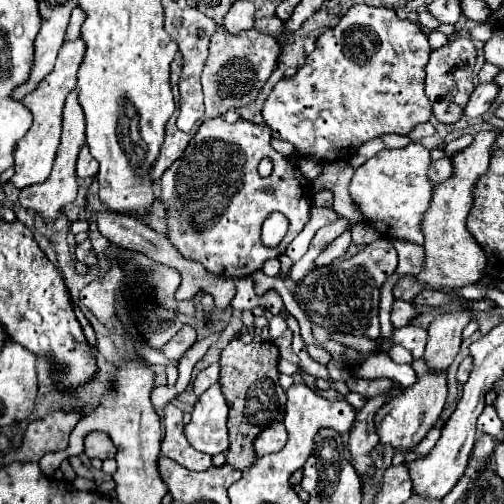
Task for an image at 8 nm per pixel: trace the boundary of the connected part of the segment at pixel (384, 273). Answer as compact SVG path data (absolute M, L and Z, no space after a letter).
M379 239L375 243L369 243L365 249L361 249L357 255L341 261L331 263L329 267L315 269L309 275L305 275L303 283L295 287L295 297L305 309L309 321L329 329L329 331L343 331L351 335L367 335L371 339L379 337L379 289L385 283L385 279L397 269L397 251L387 239Z

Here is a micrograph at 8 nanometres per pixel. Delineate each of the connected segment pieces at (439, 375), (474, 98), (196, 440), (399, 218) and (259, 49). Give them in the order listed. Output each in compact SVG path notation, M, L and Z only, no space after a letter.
M423 357L415 359L411 363L417 381L411 387L405 387L401 391L401 395L389 399L373 417L375 421L375 431L379 435L379 441L391 447L413 447L417 445L427 431L435 425L435 421L439 419L443 407L445 407L445 399L447 399L447 373L445 371L433 371Z
M495 81L491 83L479 83L465 107L465 115L469 117L481 117L489 107L491 103L495 101L495 97L499 95L499 85Z
M221 383L211 385L197 401L189 425L185 427L187 441L201 453L219 455L229 449L227 439L227 403Z
M409 143L403 149L379 151L375 157L355 169L349 193L359 205L365 221L383 237L405 239L423 245L421 217L429 209L433 197L433 185L427 179L431 161L429 149L425 149L421 143Z
M219 29L209 43L209 57L201 73L201 85L205 95L205 119L221 117L229 109L249 105L259 95L263 83L269 79L279 57L279 45L271 35L255 29L243 31L241 35L229 35Z

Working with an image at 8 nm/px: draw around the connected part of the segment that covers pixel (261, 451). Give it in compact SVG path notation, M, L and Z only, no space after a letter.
M279 421L279 423L269 425L257 435L257 441L253 441L253 449L257 457L263 457L269 453L281 451L285 443L287 443L287 431L285 431L285 425Z

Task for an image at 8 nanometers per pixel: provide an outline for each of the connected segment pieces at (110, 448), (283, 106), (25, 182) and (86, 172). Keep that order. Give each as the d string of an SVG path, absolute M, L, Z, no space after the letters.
M89 433L85 437L85 455L97 457L97 459L113 459L115 457L115 445L113 441L103 433Z
M369 5L351 7L339 19L337 27L319 35L315 51L307 55L305 65L293 77L281 79L273 87L261 115L271 127L273 137L293 143L301 157L349 161L365 141L387 133L407 135L415 125L429 121L431 105L423 91L429 51L425 31L407 19L399 19L393 9Z
M81 39L65 43L59 49L53 71L39 83L39 87L31 95L25 97L23 103L25 103L25 107L29 107L29 111L33 115L33 125L25 133L21 143L17 143L15 153L13 153L15 155L15 175L9 179L9 185L13 185L15 189L25 189L29 185L45 183L45 179L49 177L51 165L55 159L55 151L57 151L57 143L59 143L59 135L61 135L63 103L65 103L65 97L69 95L69 91L73 91L77 85L77 69L83 61L83 55L85 55L85 43Z
M83 145L79 151L79 159L77 159L77 177L85 179L85 177L95 177L99 169L99 163L89 155L89 147Z

